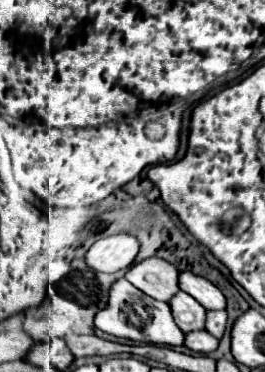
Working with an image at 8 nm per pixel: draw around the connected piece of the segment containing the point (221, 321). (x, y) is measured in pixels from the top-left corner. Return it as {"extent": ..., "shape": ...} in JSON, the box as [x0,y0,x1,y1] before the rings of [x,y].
{"extent":[205,310,227,338],"shape":[[[207,310],[205,330],[209,334],[213,334],[215,338],[221,338],[225,332],[225,324],[227,324],[227,312],[225,310]]]}

